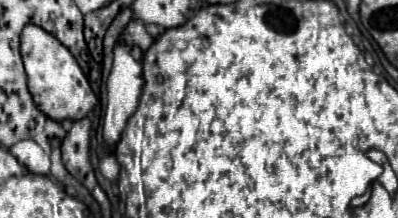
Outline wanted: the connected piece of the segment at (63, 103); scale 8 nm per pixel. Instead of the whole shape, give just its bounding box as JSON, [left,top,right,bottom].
[20,25,98,121]

